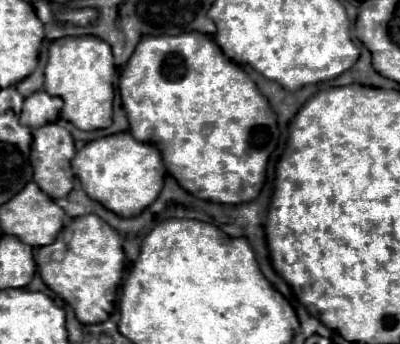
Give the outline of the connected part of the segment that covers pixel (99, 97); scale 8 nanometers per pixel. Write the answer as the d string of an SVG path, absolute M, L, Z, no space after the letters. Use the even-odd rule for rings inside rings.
M65 36L49 46L45 68L45 92L63 98L61 118L81 130L99 130L111 126L113 112L113 76L117 74L111 46L95 36Z

